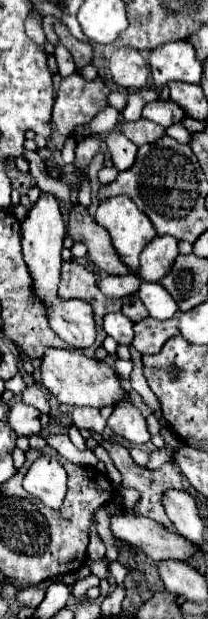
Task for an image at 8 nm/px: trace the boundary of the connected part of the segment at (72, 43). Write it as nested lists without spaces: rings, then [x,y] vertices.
[[[54,23],[54,31],[60,37],[60,43],[72,53],[76,69],[82,69],[84,65],[92,63],[92,45],[90,43],[82,43],[76,37],[72,37],[66,23]]]

